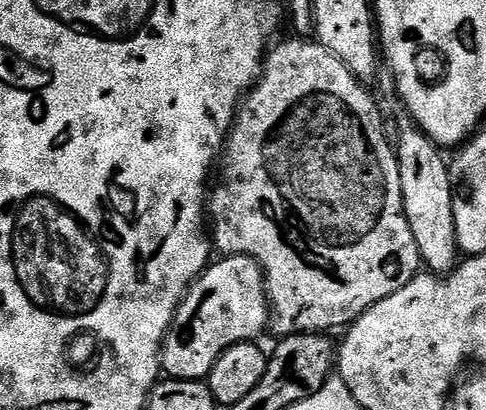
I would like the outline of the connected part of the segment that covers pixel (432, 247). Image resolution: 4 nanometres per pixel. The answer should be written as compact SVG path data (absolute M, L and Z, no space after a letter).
M400 114L399 143L394 144L395 155L399 158L401 173L401 197L403 212L409 221L409 229L413 229L413 241L417 241L417 249L422 266L431 273L450 273L457 266L457 248L455 245L455 226L453 225L453 197L451 196L451 173L448 160L443 160L444 152L432 143L431 138L423 133L411 120L410 115Z

